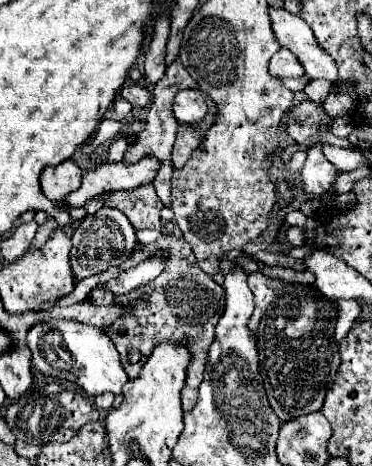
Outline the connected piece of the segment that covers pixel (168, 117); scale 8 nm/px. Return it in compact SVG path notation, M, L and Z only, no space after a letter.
M179 60L171 62L167 66L167 72L165 76L155 84L155 90L153 90L153 106L149 108L147 112L147 126L145 130L137 136L137 142L133 146L129 146L129 150L125 152L125 162L139 162L139 158L143 158L145 154L153 154L157 160L159 160L159 171L153 180L153 185L156 190L157 196L165 207L170 207L171 200L171 172L173 172L173 162L171 162L171 150L173 150L173 144L175 144L175 134L177 134L177 120L175 120L173 114L173 98L179 90L183 88L197 88L197 82L187 74L187 70L183 68L183 64Z

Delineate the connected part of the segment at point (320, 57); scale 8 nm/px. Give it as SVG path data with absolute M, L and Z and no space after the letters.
M269 8L269 18L279 44L299 58L311 78L323 78L333 84L339 80L335 60L317 44L317 38L303 18L281 8Z

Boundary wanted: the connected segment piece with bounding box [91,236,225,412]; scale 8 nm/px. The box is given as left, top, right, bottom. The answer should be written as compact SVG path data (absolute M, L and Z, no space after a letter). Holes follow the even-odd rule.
M163 236L153 244L141 244L117 268L123 272L123 270L139 264L141 260L145 260L147 254L153 254L157 250L171 252L169 264L157 280L153 280L153 282L149 282L149 284L145 284L145 286L141 286L141 288L137 288L137 290L133 290L125 296L115 296L113 292L105 290L103 284L97 284L91 292L91 296L93 296L95 306L121 304L125 308L131 308L131 314L127 314L119 320L123 326L137 326L137 324L147 326L147 328L127 328L125 336L117 334L117 324L111 324L111 326L103 328L107 332L107 336L115 342L115 348L121 354L123 370L127 372L129 378L139 378L139 370L141 370L141 364L129 364L127 362L127 350L133 348L133 346L141 350L145 360L151 356L153 346L157 346L159 342L183 342L187 348L191 348L191 368L187 368L185 386L181 390L183 412L191 412L191 408L197 402L199 384L203 380L203 372L205 372L205 364L207 364L207 350L213 342L215 326L217 326L217 322L219 322L219 318L225 310L225 290L211 276L207 276L199 268L197 260L195 260L195 254L191 252L191 246L181 236L179 238L177 236ZM137 318L141 318L141 322Z

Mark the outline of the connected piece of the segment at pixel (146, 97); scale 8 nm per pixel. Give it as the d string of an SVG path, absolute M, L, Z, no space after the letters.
M127 84L121 88L121 96L139 108L149 106L149 102L151 102L151 94L149 94L145 84Z

